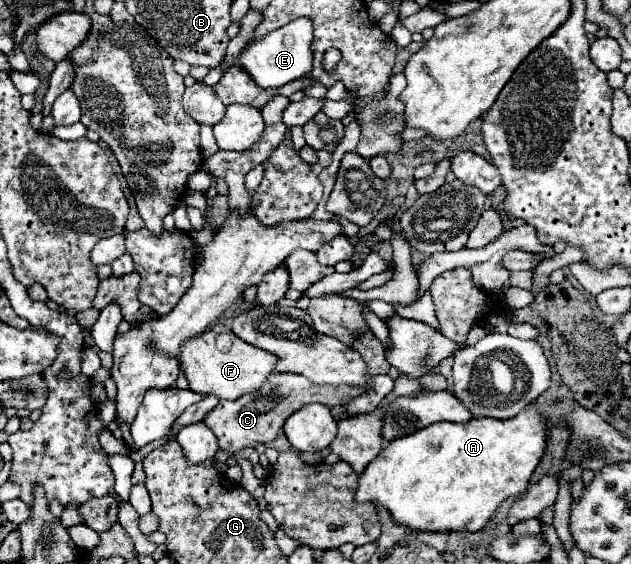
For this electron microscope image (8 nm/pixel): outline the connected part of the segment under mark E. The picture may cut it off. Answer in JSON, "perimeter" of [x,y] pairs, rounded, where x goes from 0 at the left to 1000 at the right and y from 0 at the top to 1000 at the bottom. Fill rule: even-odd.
{"perimeter":[[[469,34],[463,41],[406,69],[403,76],[393,76],[377,101],[368,108],[352,108],[352,126],[365,126],[368,119],[380,119],[387,129],[399,137],[399,144],[415,154],[447,154],[460,144],[488,137],[494,129],[494,94],[491,94],[491,73],[494,73],[494,44],[488,34]]]}

